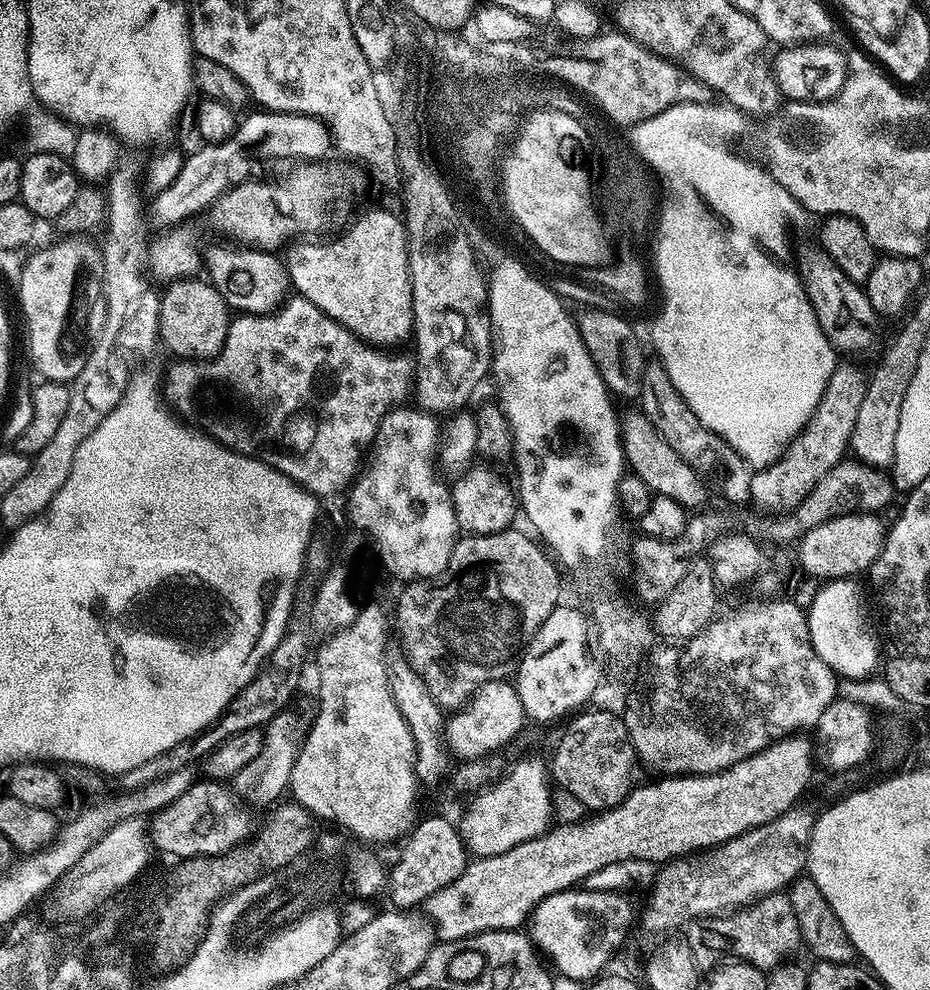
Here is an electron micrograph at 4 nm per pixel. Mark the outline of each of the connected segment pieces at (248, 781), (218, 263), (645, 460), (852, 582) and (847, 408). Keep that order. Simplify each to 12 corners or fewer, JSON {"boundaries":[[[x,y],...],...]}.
{"boundaries":[[[289,706],[264,725],[262,754],[234,778],[251,805],[289,791],[310,716]],[[216,244],[207,279],[240,314],[275,312],[290,292],[285,261]],[[643,411],[623,417],[627,465],[656,496],[705,507],[705,481]],[[859,579],[821,583],[810,642],[837,677],[882,664]],[[836,366],[779,460],[753,473],[762,506],[788,511],[843,461],[865,373]]]}

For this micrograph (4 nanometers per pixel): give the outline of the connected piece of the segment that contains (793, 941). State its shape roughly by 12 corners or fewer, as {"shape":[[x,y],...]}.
{"shape":[[786,894],[694,920],[701,970],[725,958],[771,970],[802,944]]}

